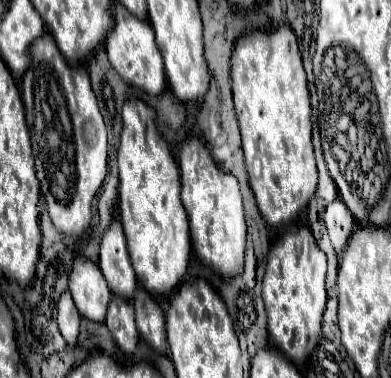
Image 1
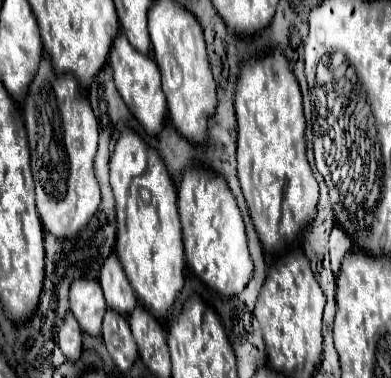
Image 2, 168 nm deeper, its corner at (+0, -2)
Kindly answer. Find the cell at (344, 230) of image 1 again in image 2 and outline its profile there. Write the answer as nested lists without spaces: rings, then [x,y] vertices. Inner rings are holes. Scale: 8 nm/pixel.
[[[334,225],[332,233],[330,233],[330,265],[332,265],[332,273],[338,275],[340,271],[340,263],[344,259],[344,255],[352,249],[352,241],[350,237],[344,233],[342,227]]]

